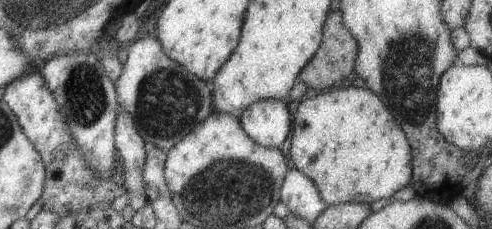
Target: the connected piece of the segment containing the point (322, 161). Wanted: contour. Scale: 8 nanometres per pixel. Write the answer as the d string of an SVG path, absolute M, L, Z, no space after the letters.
M336 87L326 90L324 93L316 94L315 96L301 100L297 108L295 108L295 116L293 116L293 123L291 124L291 141L290 141L290 158L291 164L294 168L303 172L317 189L319 198L326 204L339 203L363 203L370 206L372 202L377 204L382 201L388 201L397 190L408 186L412 175L411 166L411 152L410 146L407 142L405 134L397 121L391 116L390 110L379 100L376 94L373 94L369 89L362 89L361 87Z

